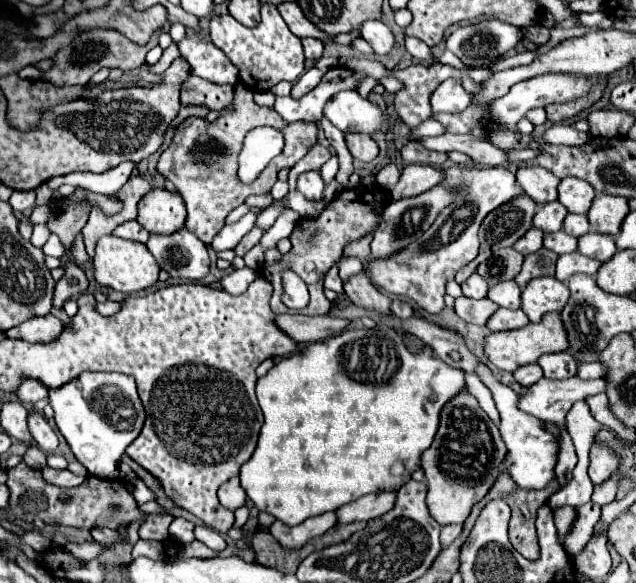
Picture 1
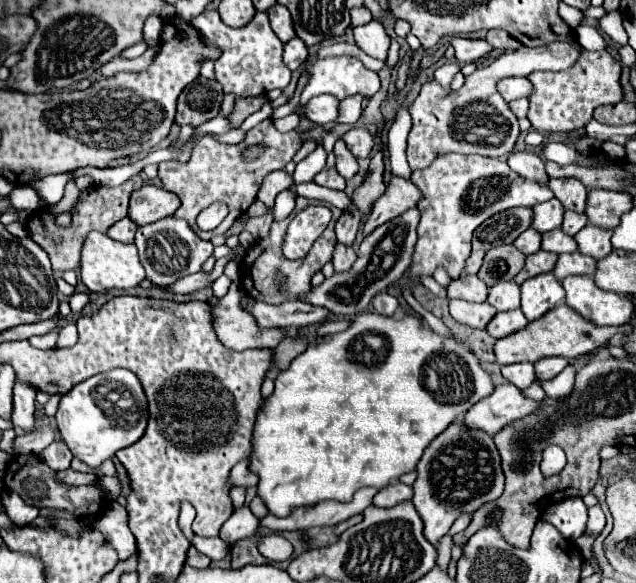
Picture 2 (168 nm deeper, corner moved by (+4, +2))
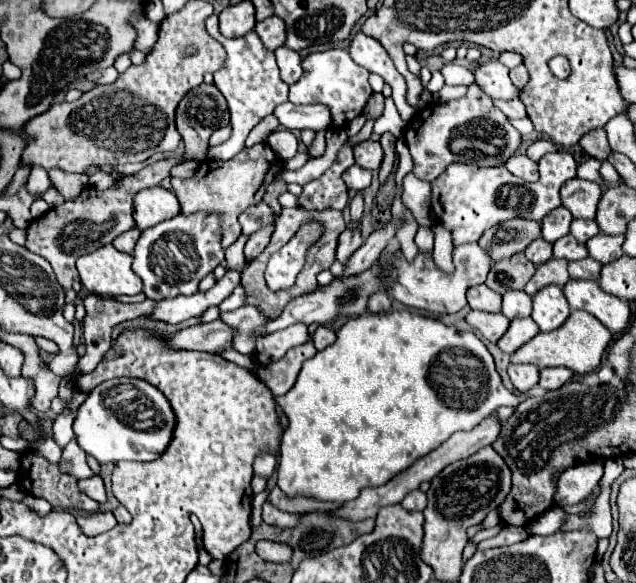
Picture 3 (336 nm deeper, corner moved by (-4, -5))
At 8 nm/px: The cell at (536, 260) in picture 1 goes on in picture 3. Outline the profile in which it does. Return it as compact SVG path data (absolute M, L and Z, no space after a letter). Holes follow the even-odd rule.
M548 260L540 266L536 266L536 274L534 278L526 284L524 292L534 296L538 290L542 290L544 286L550 286L550 284L556 284L556 286L564 286L568 282L568 260Z

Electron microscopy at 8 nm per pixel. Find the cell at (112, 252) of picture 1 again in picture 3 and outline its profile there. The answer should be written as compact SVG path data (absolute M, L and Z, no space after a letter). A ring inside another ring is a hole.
M112 244L84 254L76 260L82 286L98 296L134 296L142 292L142 280L132 272L132 256L118 252Z

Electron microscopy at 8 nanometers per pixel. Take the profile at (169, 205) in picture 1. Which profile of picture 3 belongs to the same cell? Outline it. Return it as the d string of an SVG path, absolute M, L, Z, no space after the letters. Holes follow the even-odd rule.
M152 186L148 190L140 190L134 196L134 220L140 230L152 228L154 224L160 224L168 218L174 218L180 214L180 204L174 192Z

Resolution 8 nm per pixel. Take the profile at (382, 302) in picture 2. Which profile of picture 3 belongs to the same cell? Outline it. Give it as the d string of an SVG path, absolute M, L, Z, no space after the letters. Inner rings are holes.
M374 292L374 296L368 298L368 310L374 314L390 312L390 306L392 306L392 300L388 298L386 292Z

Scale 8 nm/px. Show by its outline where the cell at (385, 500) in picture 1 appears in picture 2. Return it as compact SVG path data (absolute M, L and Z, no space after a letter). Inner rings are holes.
M398 481L398 483L394 483L394 485L388 485L388 487L380 489L380 491L376 493L376 497L372 499L372 505L388 509L388 507L398 505L400 501L410 499L410 497L412 497L412 487L408 487L408 485L404 485L404 483Z

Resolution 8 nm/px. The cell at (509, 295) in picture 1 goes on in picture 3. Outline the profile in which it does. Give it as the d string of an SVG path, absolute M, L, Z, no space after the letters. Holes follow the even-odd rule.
M510 290L502 300L502 314L510 320L532 314L532 298L522 290Z

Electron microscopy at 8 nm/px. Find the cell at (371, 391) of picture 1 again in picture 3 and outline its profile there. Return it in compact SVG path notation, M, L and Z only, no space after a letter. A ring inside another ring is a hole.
M394 310L384 314L362 314L356 318L350 318L336 336L336 342L322 352L316 352L310 360L304 362L296 384L292 390L284 396L274 398L274 402L284 410L290 424L282 436L282 450L280 450L280 466L278 466L278 486L286 496L310 496L324 502L338 502L344 504L348 500L354 500L362 488L366 486L382 486L398 472L406 470L410 464L414 464L420 456L426 456L434 448L438 448L444 440L448 440L458 430L472 430L476 424L480 424L484 418L494 414L500 406L516 406L520 398L504 388L500 374L494 368L494 358L486 350L486 346L472 334L472 332L458 332L454 326L446 326L440 320L422 316L418 312L408 310Z

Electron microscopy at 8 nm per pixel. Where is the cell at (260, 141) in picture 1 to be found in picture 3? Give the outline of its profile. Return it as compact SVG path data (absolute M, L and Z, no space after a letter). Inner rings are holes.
M326 50L308 54L302 60L302 76L296 84L290 86L288 100L292 104L324 104L330 108L332 128L346 128L348 122L362 114L372 88L368 84L368 70L354 64L346 50Z

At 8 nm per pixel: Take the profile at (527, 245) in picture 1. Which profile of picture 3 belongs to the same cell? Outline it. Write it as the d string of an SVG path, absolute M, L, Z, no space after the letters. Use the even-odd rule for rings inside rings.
M536 238L526 250L524 250L526 258L532 262L532 264L544 264L552 258L552 244L546 242L544 238Z

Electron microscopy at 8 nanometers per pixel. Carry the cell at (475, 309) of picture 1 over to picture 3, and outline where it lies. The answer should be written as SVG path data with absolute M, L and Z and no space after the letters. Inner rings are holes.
M472 310L472 312L466 316L466 322L468 322L472 328L480 330L480 334L482 334L486 340L490 340L492 344L496 344L496 342L504 336L504 332L508 330L508 324L510 324L510 320L504 318L502 314L476 312L476 310Z

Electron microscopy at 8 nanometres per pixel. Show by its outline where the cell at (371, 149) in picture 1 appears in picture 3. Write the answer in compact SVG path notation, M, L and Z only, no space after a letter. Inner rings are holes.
M364 140L354 146L356 164L366 170L378 170L382 164L382 148L374 140Z

